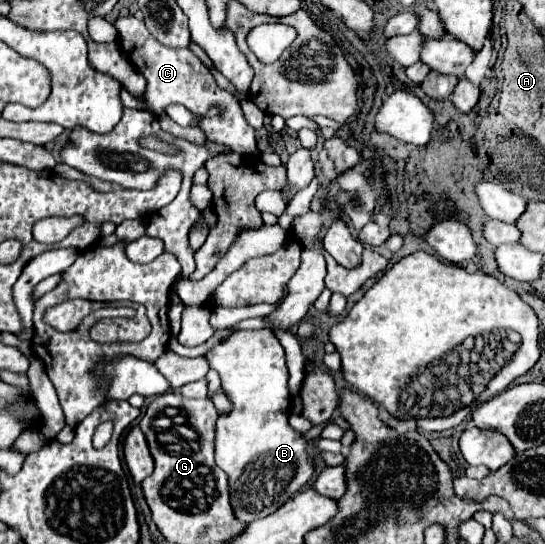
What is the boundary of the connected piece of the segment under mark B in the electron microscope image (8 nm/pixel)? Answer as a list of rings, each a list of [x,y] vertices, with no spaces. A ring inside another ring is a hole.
[[[235,331],[211,351],[207,351],[209,367],[215,369],[221,377],[223,389],[233,403],[231,413],[219,417],[215,431],[215,463],[229,477],[229,493],[233,515],[239,521],[251,523],[259,517],[267,517],[275,513],[287,499],[297,495],[297,491],[311,479],[313,463],[307,459],[305,447],[307,439],[301,439],[301,433],[291,429],[288,423],[290,415],[290,395],[287,391],[289,372],[285,359],[285,349],[279,339],[267,331]]]

